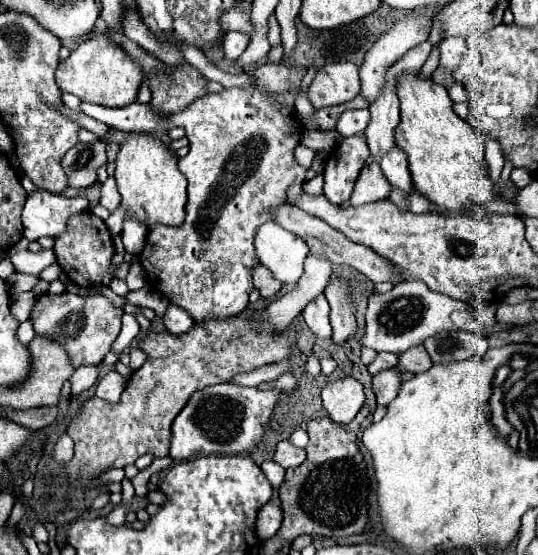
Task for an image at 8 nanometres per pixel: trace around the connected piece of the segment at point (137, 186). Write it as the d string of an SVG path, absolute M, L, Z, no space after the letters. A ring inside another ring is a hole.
M129 134L117 154L115 178L121 202L117 210L113 210L113 214L107 218L107 226L113 236L121 232L125 218L133 218L137 222L143 222L145 226L181 226L185 222L187 178L179 172L177 158L157 138L149 134Z

